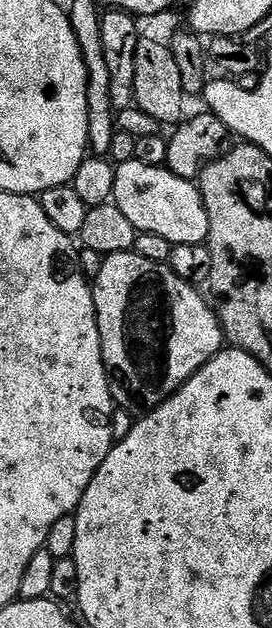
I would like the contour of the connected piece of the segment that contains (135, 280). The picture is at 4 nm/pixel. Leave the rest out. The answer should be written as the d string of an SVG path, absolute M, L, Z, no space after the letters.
M135 252L130 253L109 253L103 258L101 275L93 278L93 292L95 294L95 314L99 324L99 334L101 335L101 351L103 352L103 362L107 368L107 379L111 382L111 397L115 400L116 406L123 409L143 409L139 411L150 411L156 409L161 403L165 403L174 395L182 385L205 363L209 363L217 354L223 352L225 348L225 338L223 336L223 325L219 322L218 312L214 308L207 306L207 301L202 297L200 290L194 285L185 283L175 272L171 270L170 264L153 263Z

